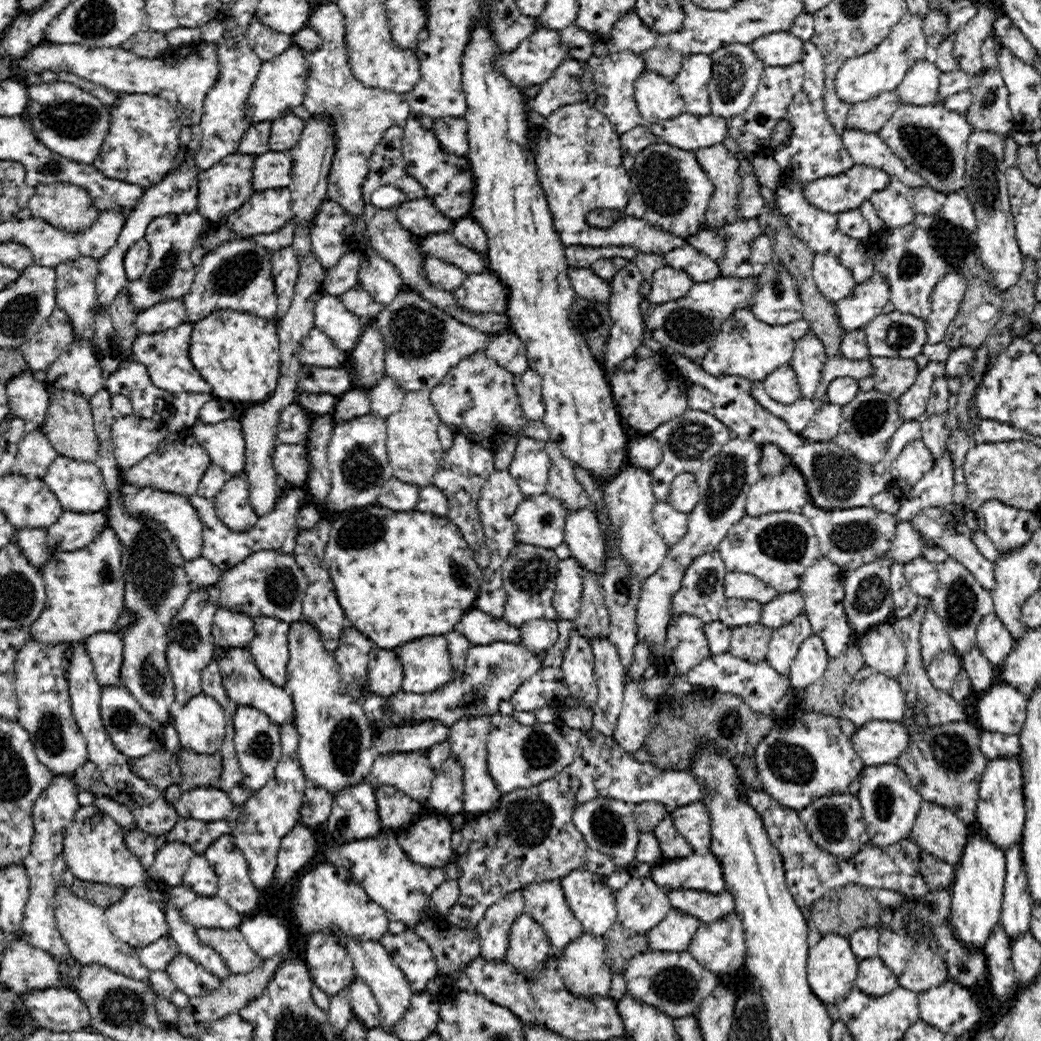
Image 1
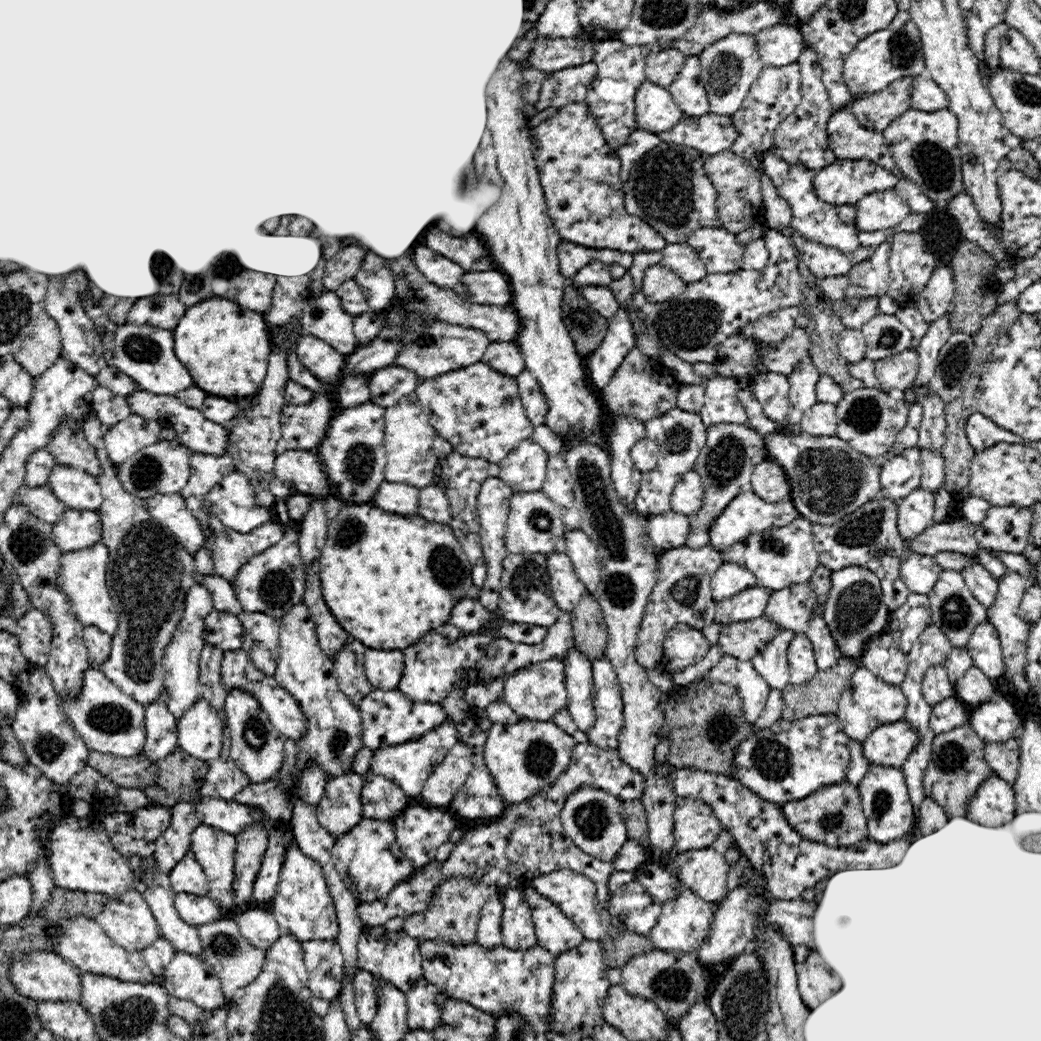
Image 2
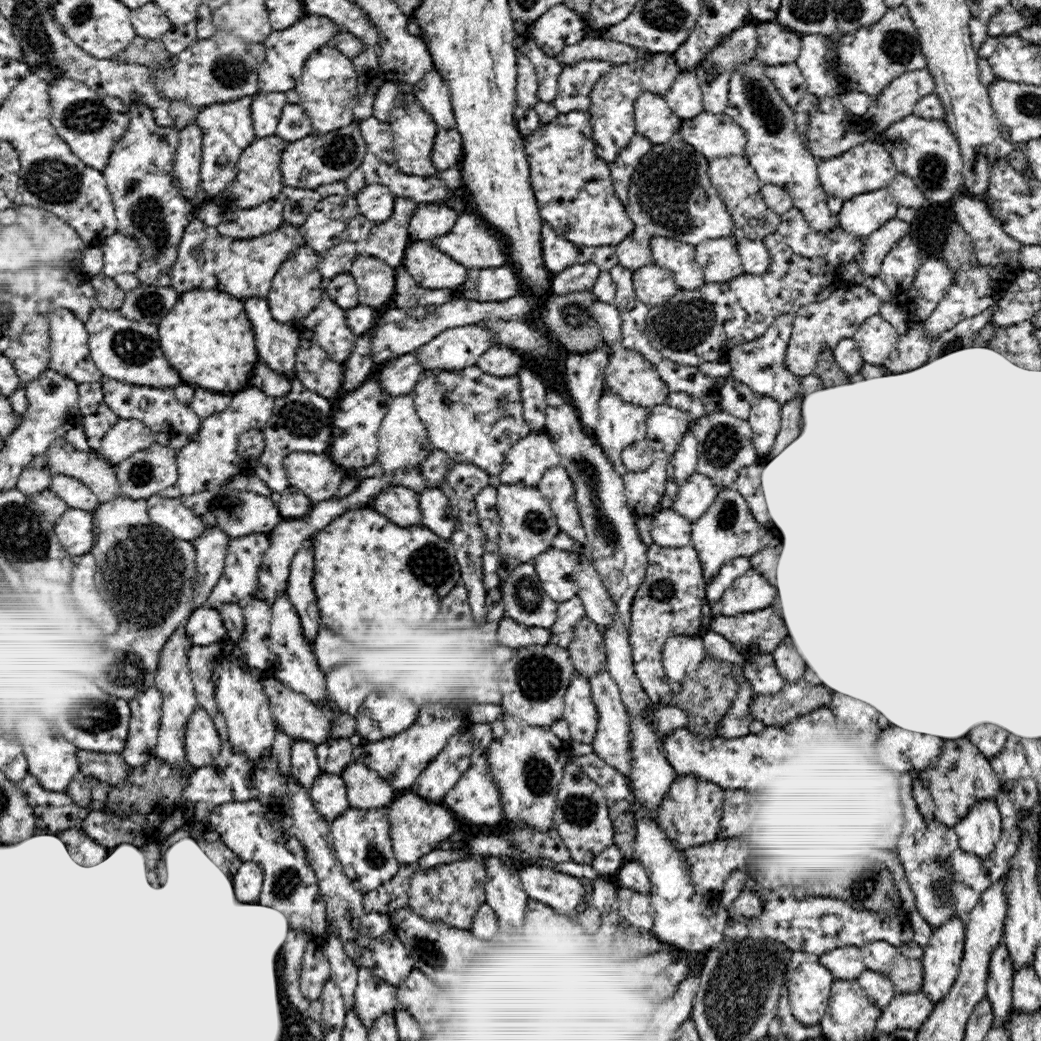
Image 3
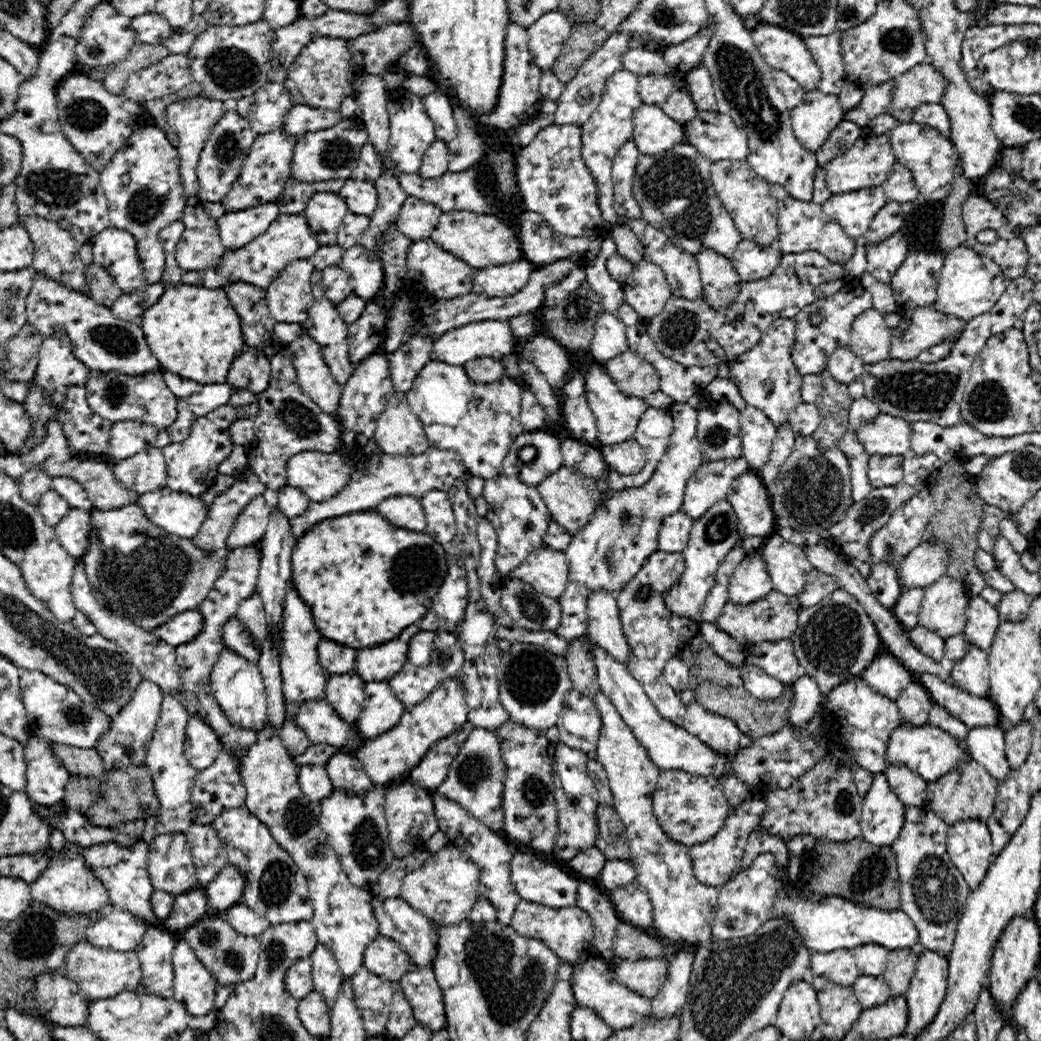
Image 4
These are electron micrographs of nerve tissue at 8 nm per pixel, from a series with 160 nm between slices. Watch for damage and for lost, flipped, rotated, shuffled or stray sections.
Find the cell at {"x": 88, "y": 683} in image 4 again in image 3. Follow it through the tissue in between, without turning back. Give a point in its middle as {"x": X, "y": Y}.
{"x": 150, "y": 577}

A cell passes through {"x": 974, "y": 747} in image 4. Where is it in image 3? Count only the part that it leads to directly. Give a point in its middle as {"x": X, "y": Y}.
{"x": 989, "y": 733}

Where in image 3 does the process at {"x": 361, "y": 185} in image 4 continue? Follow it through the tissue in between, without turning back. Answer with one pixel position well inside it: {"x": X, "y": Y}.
{"x": 375, "y": 202}

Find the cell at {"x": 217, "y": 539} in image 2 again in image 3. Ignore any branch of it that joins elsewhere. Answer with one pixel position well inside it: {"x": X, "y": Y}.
{"x": 245, "y": 557}

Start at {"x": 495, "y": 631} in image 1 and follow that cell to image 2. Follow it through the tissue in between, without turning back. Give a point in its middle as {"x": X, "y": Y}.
{"x": 468, "y": 615}

